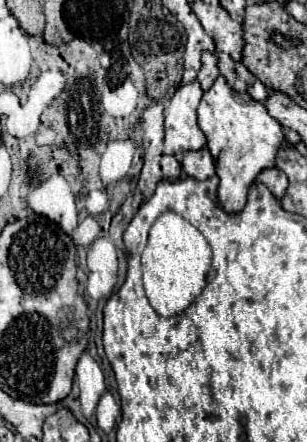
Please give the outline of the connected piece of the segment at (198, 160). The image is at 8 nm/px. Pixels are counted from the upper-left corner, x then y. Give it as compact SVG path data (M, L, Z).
M202 148L196 152L186 152L182 158L182 172L196 180L206 180L206 178L214 176L214 160L212 160L208 148Z

